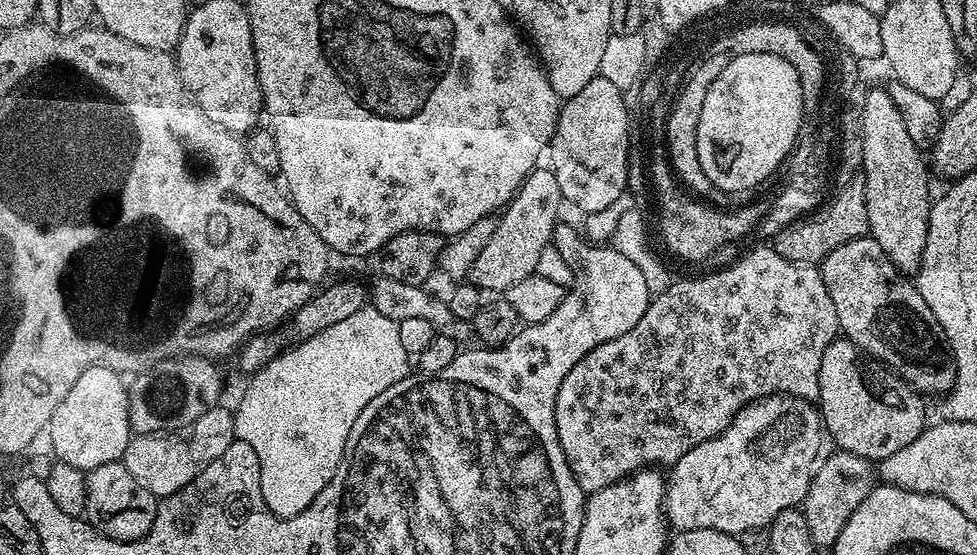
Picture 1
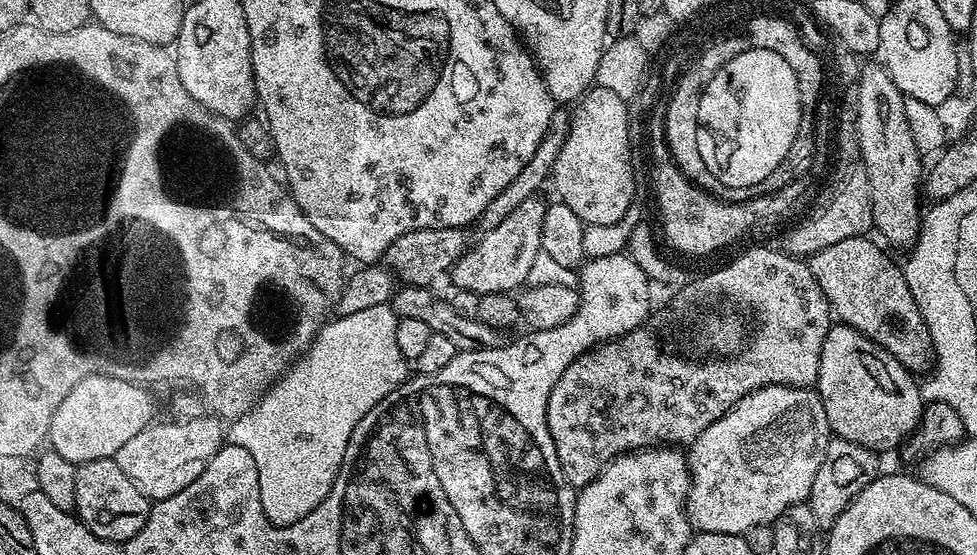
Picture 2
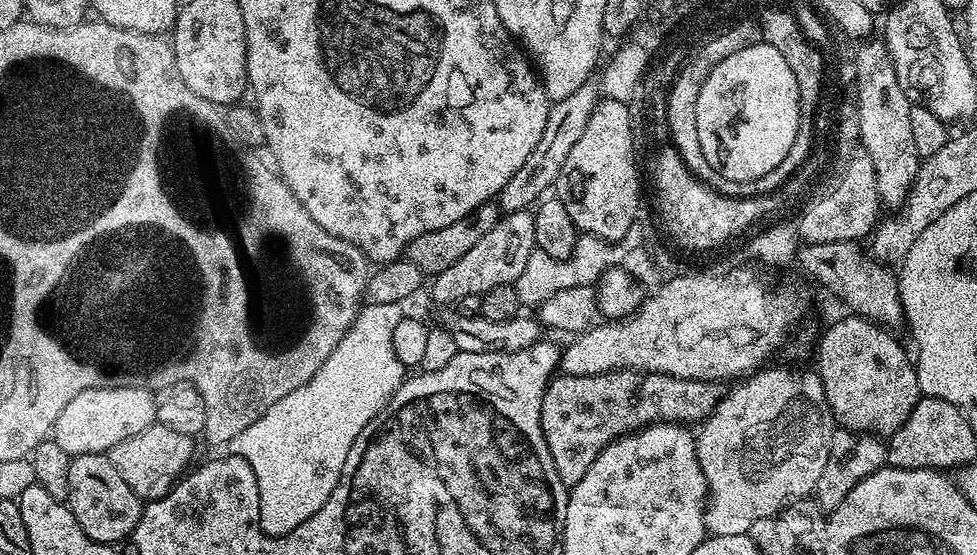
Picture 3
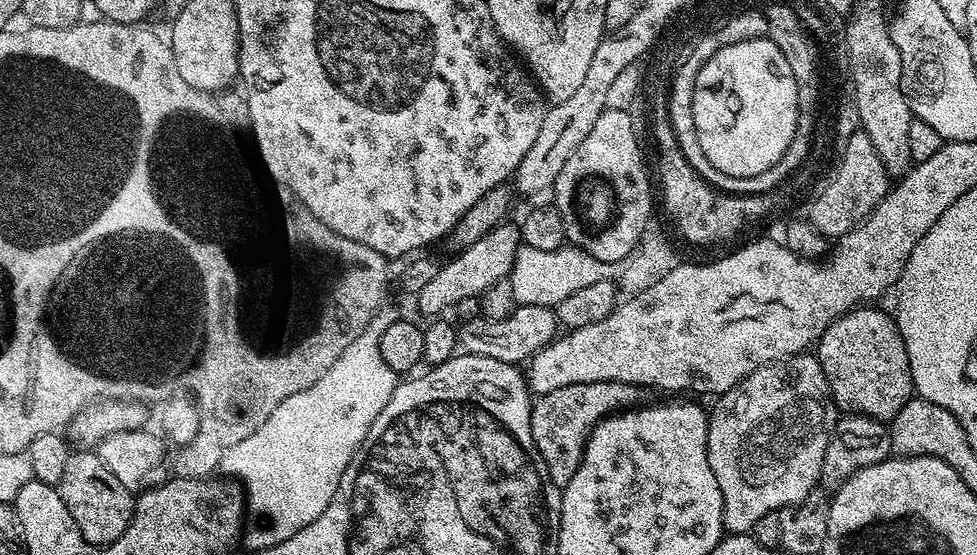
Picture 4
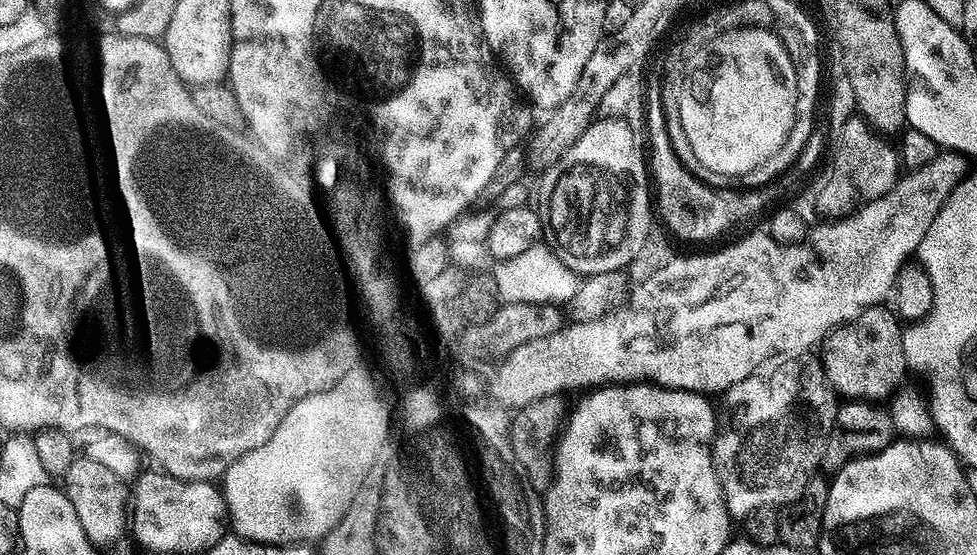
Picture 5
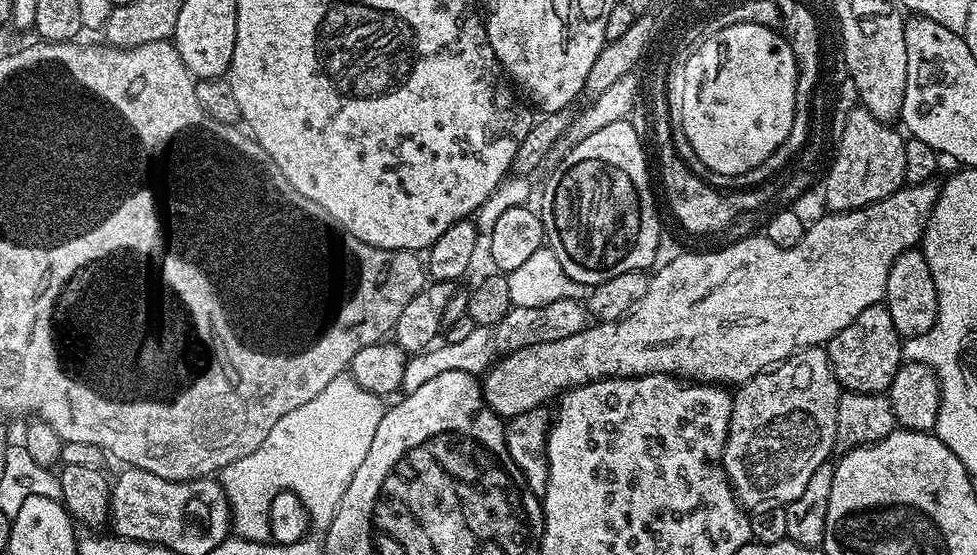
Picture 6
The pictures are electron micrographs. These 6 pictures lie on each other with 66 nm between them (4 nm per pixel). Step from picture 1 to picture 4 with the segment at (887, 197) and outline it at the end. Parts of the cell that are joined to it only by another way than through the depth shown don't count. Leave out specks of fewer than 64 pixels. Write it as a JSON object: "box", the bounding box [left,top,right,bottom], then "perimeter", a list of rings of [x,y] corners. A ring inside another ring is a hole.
{"box":[843,7,914,178],"perimeter":[[[857,7],[851,13],[848,26],[843,32],[852,48],[852,63],[855,64],[855,89],[857,96],[854,99],[856,109],[860,115],[860,128],[874,142],[874,150],[878,150],[878,158],[886,166],[889,177],[899,178],[912,167],[914,161],[910,154],[910,122],[914,118],[908,100],[904,97],[904,88],[900,85],[902,78],[902,58],[898,54],[898,46],[894,46],[894,38],[889,21],[876,8]]]}

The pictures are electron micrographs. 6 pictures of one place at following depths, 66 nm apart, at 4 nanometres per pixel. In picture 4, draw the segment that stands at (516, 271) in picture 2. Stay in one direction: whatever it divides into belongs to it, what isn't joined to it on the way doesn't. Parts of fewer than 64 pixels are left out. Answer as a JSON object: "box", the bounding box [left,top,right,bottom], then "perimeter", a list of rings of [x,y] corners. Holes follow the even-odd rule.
{"box":[416,223,522,318],"perimeter":[[[500,223],[484,237],[479,238],[478,242],[474,242],[459,254],[448,258],[452,260],[446,261],[445,264],[441,263],[437,267],[434,276],[416,294],[418,308],[424,315],[432,316],[428,318],[437,317],[444,313],[442,311],[446,308],[455,309],[456,304],[462,302],[462,298],[483,297],[484,293],[495,284],[509,279],[515,264],[515,256],[522,247],[521,229],[516,224],[510,223]]]}

